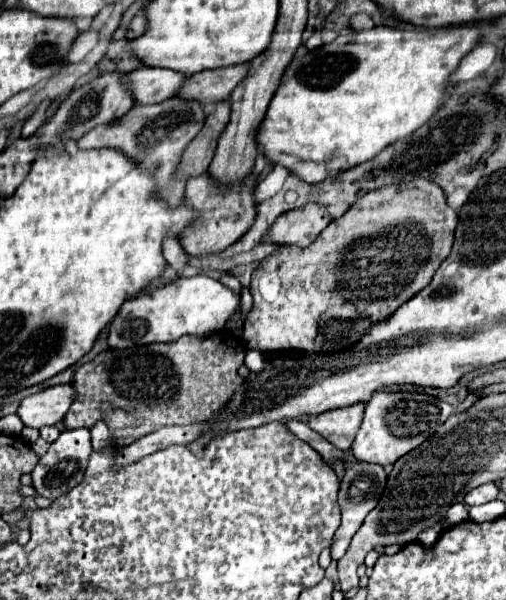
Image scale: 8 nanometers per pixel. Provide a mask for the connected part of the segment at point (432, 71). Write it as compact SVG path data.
M457 25L449 31L443 33L435 33L435 35L427 35L427 33L415 33L415 31L407 31L407 29L397 29L397 27L371 27L371 29L363 29L363 31L347 31L343 35L339 35L335 41L321 45L319 49L307 53L301 59L293 59L293 63L285 69L285 75L281 79L279 89L273 95L273 101L269 105L269 111L259 127L259 137L257 143L263 147L263 153L275 163L275 165L285 165L291 173L295 173L297 177L301 177L307 183L319 183L327 177L335 177L359 163L371 161L375 155L379 155L379 151L383 151L383 147L389 147L391 143L405 139L407 135L411 135L411 131L423 127L423 123L427 123L431 119L431 115L435 115L435 111L439 111L439 107L443 107L447 95L449 95L449 85L451 85L451 75L455 73L455 69L459 67L461 59L471 53L475 49L475 45L481 43L481 27L475 25Z

